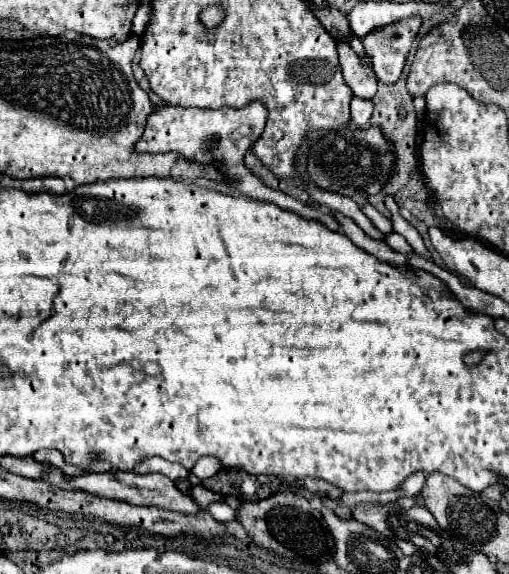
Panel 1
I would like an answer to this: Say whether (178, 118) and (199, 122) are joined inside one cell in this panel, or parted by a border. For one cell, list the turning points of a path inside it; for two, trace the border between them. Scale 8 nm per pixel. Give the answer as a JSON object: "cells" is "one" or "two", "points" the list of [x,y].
{"cells":"one","points":[[180,126]]}

